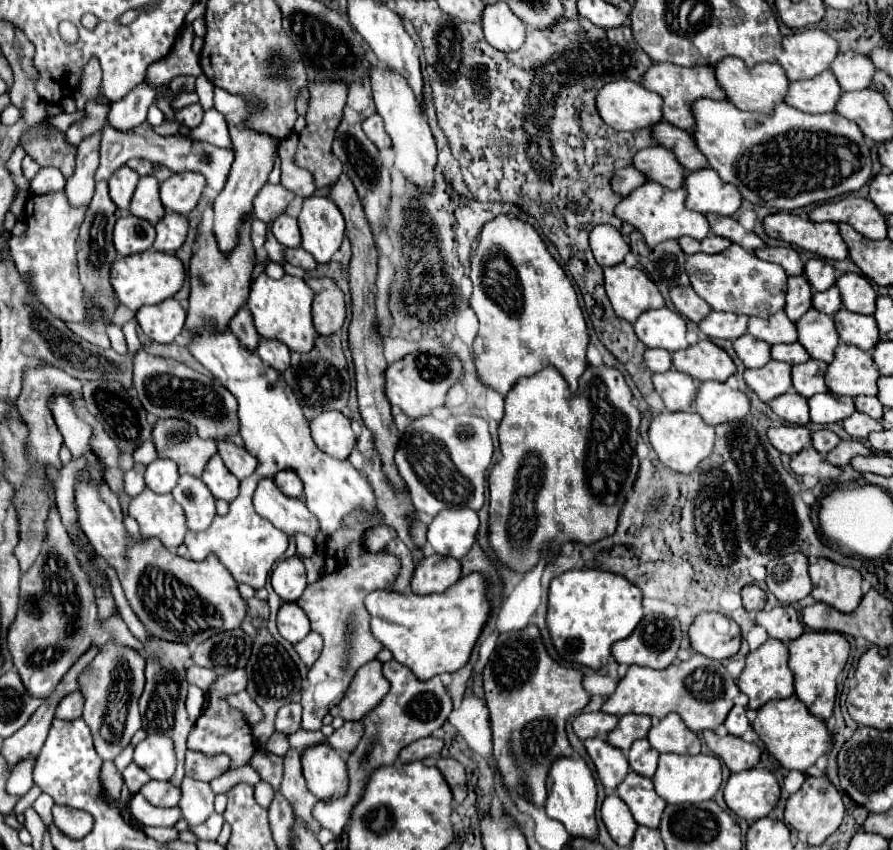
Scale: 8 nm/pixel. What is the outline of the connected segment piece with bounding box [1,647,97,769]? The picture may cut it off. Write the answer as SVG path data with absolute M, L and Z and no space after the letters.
M91 647L67 673L65 677L59 681L59 685L55 687L55 691L47 697L45 705L39 707L39 711L35 711L35 715L17 731L13 733L11 737L7 737L3 741L3 747L1 747L1 755L3 759L7 761L7 767L13 769L17 763L25 761L27 757L37 757L45 739L47 739L47 731L49 731L49 725L51 725L51 719L55 715L55 707L57 703L71 691L79 689L79 683L77 683L77 675L81 673L81 669L87 667L87 663L95 657L97 653L97 647Z

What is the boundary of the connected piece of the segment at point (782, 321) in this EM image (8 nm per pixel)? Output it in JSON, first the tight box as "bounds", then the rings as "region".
{"bounds":[749,311,797,343],"region":[[[779,311],[777,315],[771,315],[767,319],[751,319],[749,333],[761,341],[767,341],[767,337],[775,337],[775,343],[795,343],[797,341],[797,327],[787,317],[785,311]]]}

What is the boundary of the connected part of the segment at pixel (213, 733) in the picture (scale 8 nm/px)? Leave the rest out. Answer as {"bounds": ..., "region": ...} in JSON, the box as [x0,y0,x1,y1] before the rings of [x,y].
{"bounds":[187,669,257,771],"region":[[[235,669],[235,671],[229,671],[225,675],[219,675],[217,681],[207,689],[209,691],[209,705],[203,711],[203,715],[195,721],[195,725],[193,725],[193,729],[189,733],[189,739],[187,739],[187,747],[191,751],[203,753],[205,757],[227,755],[231,759],[229,771],[235,769],[235,767],[247,765],[253,759],[253,755],[257,753],[257,743],[255,743],[251,725],[247,723],[245,715],[239,709],[231,707],[229,701],[227,701],[229,695],[235,695],[235,693],[243,691],[245,687],[247,687],[247,673],[245,673],[245,669]]]}

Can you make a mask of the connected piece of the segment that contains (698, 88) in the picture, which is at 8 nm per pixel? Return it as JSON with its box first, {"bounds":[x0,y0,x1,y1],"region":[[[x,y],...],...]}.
{"bounds":[641,63,727,131],"region":[[[657,63],[647,69],[641,83],[649,91],[655,91],[663,97],[663,119],[667,123],[681,127],[681,129],[687,129],[687,131],[693,131],[693,127],[695,127],[695,115],[693,115],[691,107],[697,99],[703,99],[703,97],[727,99],[723,87],[717,83],[713,67],[693,67],[693,69],[687,67],[685,69],[685,67],[679,67],[673,63]]]}

